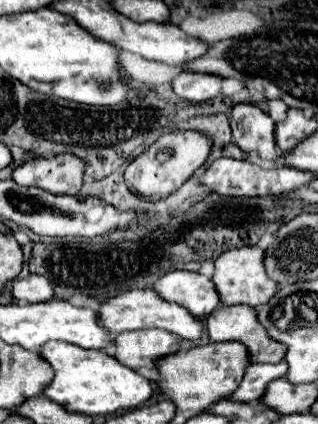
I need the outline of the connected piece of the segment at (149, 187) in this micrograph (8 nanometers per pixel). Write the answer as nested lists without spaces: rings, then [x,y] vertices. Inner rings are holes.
[[[186,129],[186,131],[166,133],[158,137],[156,143],[152,143],[144,153],[140,153],[128,165],[124,173],[128,189],[132,189],[138,197],[144,197],[144,201],[160,201],[168,197],[172,191],[176,191],[196,169],[200,169],[206,163],[210,151],[212,151],[212,137],[202,131]]]

